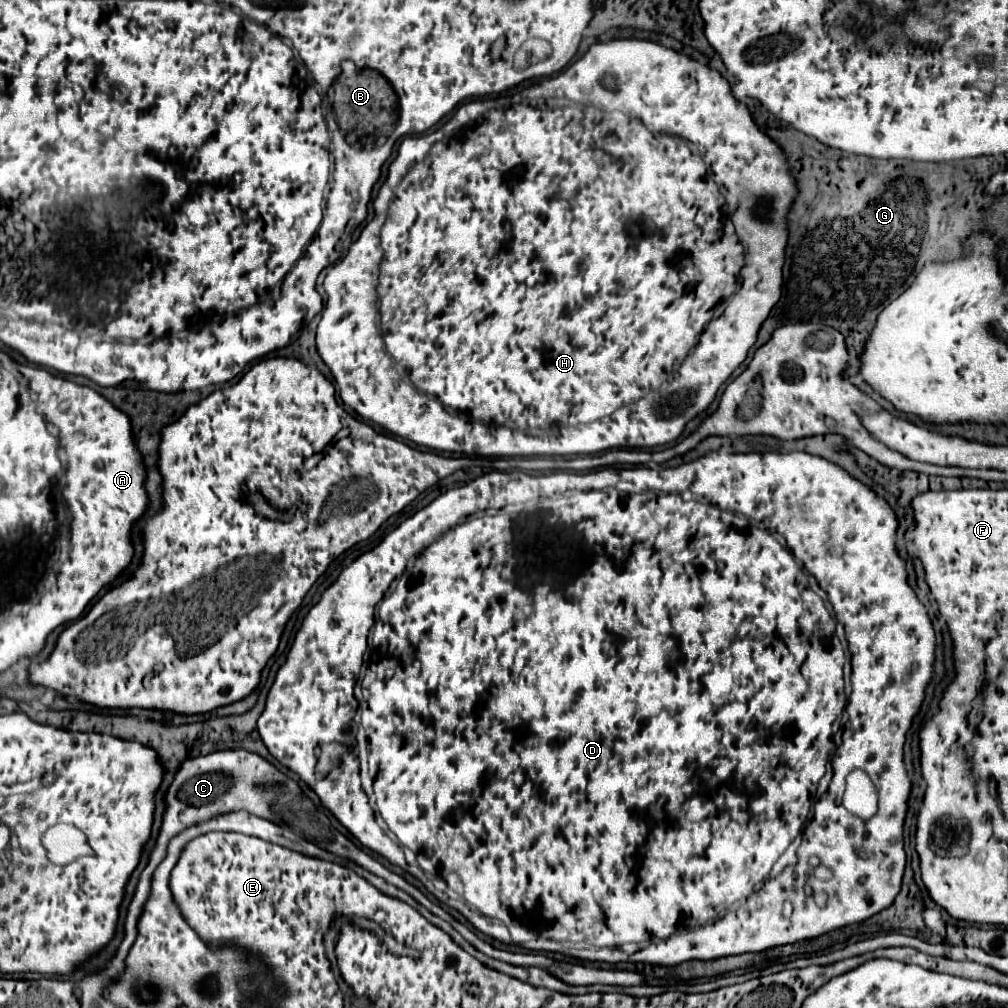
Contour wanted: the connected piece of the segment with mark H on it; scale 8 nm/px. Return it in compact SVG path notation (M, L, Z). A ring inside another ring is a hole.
M623 39L595 43L579 61L565 67L561 73L539 80L513 95L467 101L459 106L453 119L449 119L449 123L437 133L407 137L401 141L397 157L389 165L389 177L379 189L377 199L373 201L373 221L363 227L359 239L349 247L347 255L329 269L323 281L327 305L321 313L321 321L317 327L317 351L331 369L336 393L344 405L353 409L365 421L377 423L383 429L403 439L409 439L419 447L479 457L529 457L591 455L607 449L639 449L665 445L679 437L689 419L709 407L709 403L715 399L717 389L745 361L747 351L757 339L761 323L779 301L783 285L781 267L787 245L787 211L795 195L797 187L793 177L789 175L789 167L781 149L777 149L775 141L771 141L765 133L757 129L747 107L733 97L729 83L717 71L651 41ZM608 113L615 113L616 120L620 120L620 115L627 119L639 119L655 137L663 135L673 139L661 139L657 141L657 145L637 145L637 129L621 129L621 121L605 121ZM658 127L659 131L660 127L669 127L672 130L669 133L673 135L654 133L654 129ZM679 137L695 143L699 153L693 153L691 147L685 145L685 141L681 141ZM723 195L733 197L733 203L727 205L725 201L729 199ZM759 197L773 199L773 211L765 221L755 221L751 215L751 207L757 203ZM739 271L741 289L737 289ZM377 293L381 305L381 329L377 329ZM731 295L733 301L729 301L725 313L713 319L713 307L719 307L721 301L729 299ZM385 347L399 365L403 361L409 361L409 353L417 353L417 361L421 361L421 365L413 365L413 369L405 373L405 369L399 369L389 353L385 353Z

